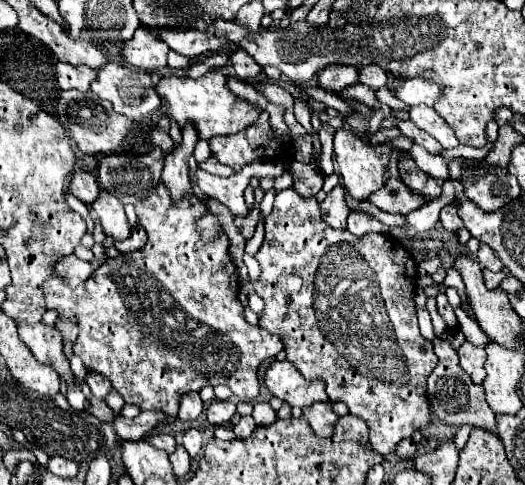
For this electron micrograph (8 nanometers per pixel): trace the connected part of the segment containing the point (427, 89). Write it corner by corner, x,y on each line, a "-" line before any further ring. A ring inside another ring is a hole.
413,77
413,79
405,79
397,97
401,99
407,105
419,105
419,103
425,103
429,107
433,107
433,103
441,97
443,89
425,79
425,77

